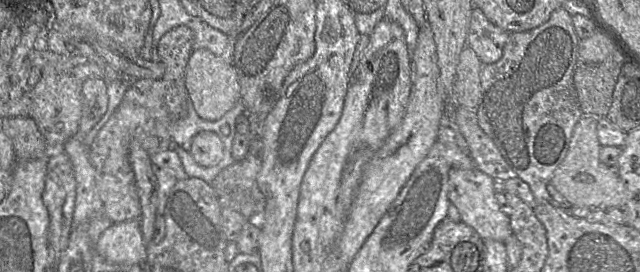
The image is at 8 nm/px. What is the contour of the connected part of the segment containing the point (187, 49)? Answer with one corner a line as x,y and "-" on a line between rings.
185,25
164,34
157,46
160,61
165,65
163,77
131,81
121,103
96,135
90,148
99,199
99,211
95,212
95,217
104,217
113,223
140,217
140,199
129,161
130,141
138,139
149,155
174,149
169,127
187,115
190,97
186,88
186,68
194,51
193,41
194,33

